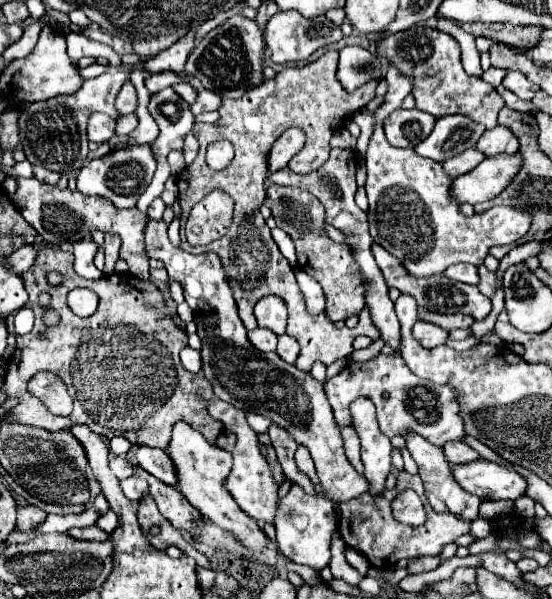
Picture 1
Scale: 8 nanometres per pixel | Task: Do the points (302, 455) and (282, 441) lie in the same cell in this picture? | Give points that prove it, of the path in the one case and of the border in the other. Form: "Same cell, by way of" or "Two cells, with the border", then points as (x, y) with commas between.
Two cells, with the border (299, 445), (295, 453), (296, 466), (298, 470), (301, 470), (312, 479), (314, 488), (319, 496)

